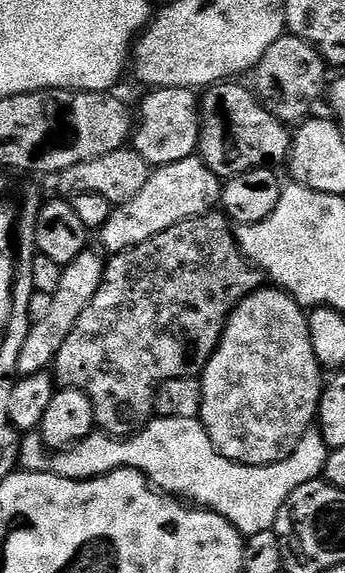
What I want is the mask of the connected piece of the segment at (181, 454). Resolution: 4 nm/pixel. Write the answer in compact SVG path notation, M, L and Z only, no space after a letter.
M161 416L149 420L145 428L127 438L93 434L67 450L53 452L39 431L27 433L20 442L19 467L29 472L52 472L71 480L92 480L119 468L133 468L148 477L159 491L222 514L247 538L275 529L286 498L290 498L298 486L306 486L306 482L323 477L329 451L319 427L313 426L302 442L298 442L296 452L290 454L290 458L255 468L222 455L210 442L199 419Z

